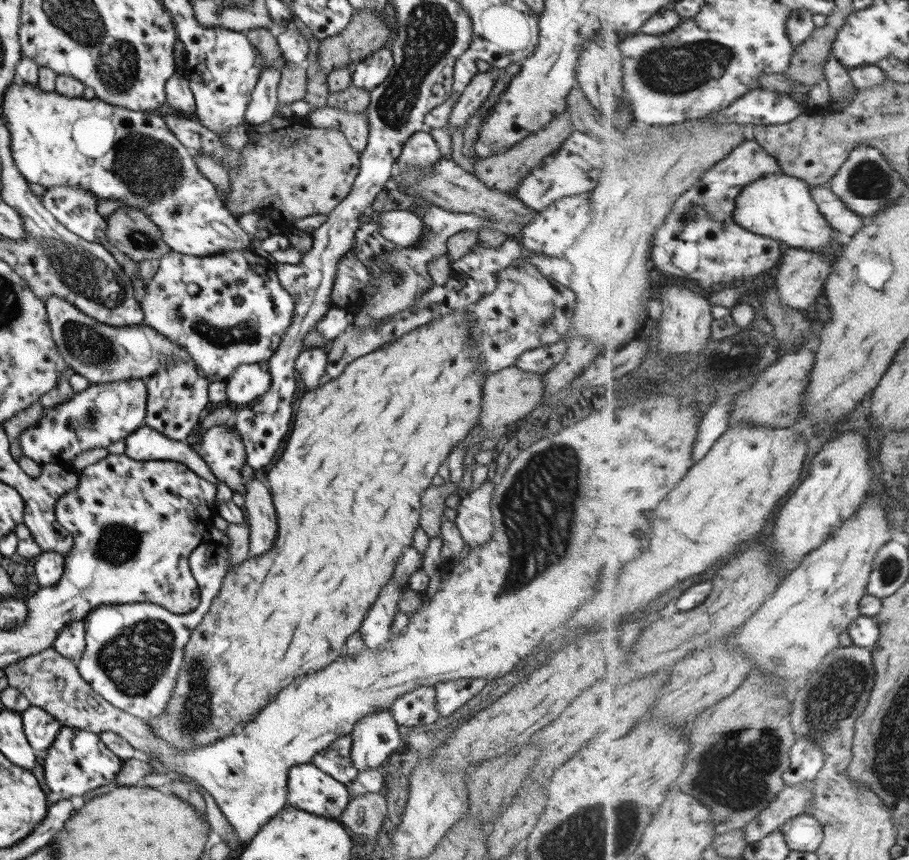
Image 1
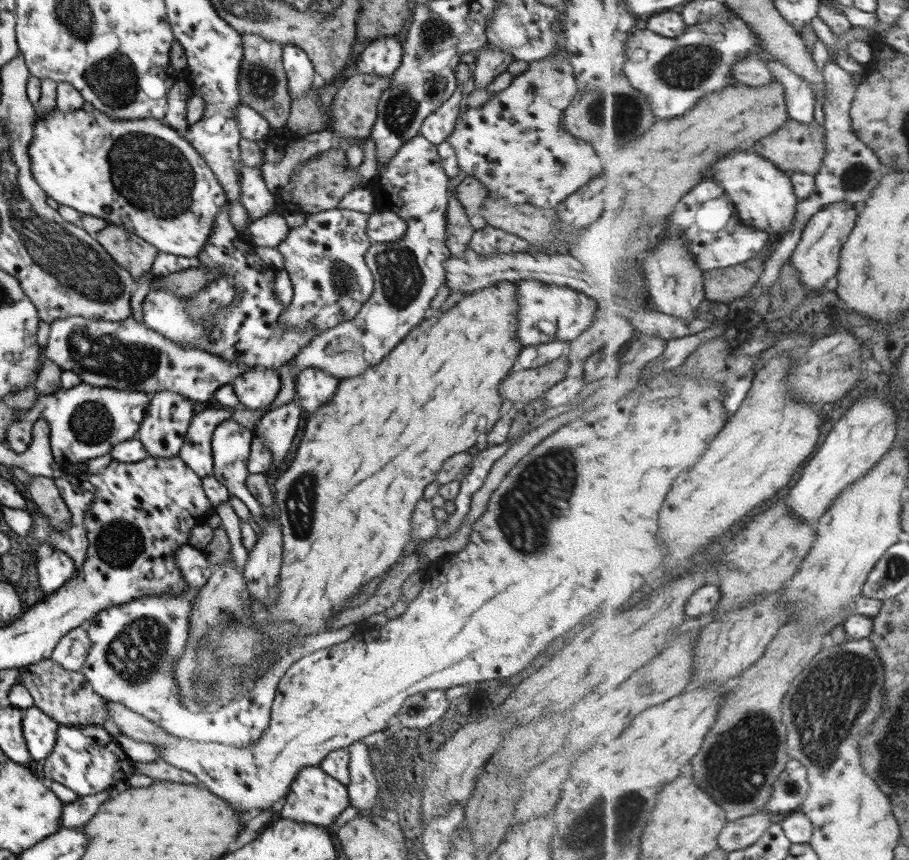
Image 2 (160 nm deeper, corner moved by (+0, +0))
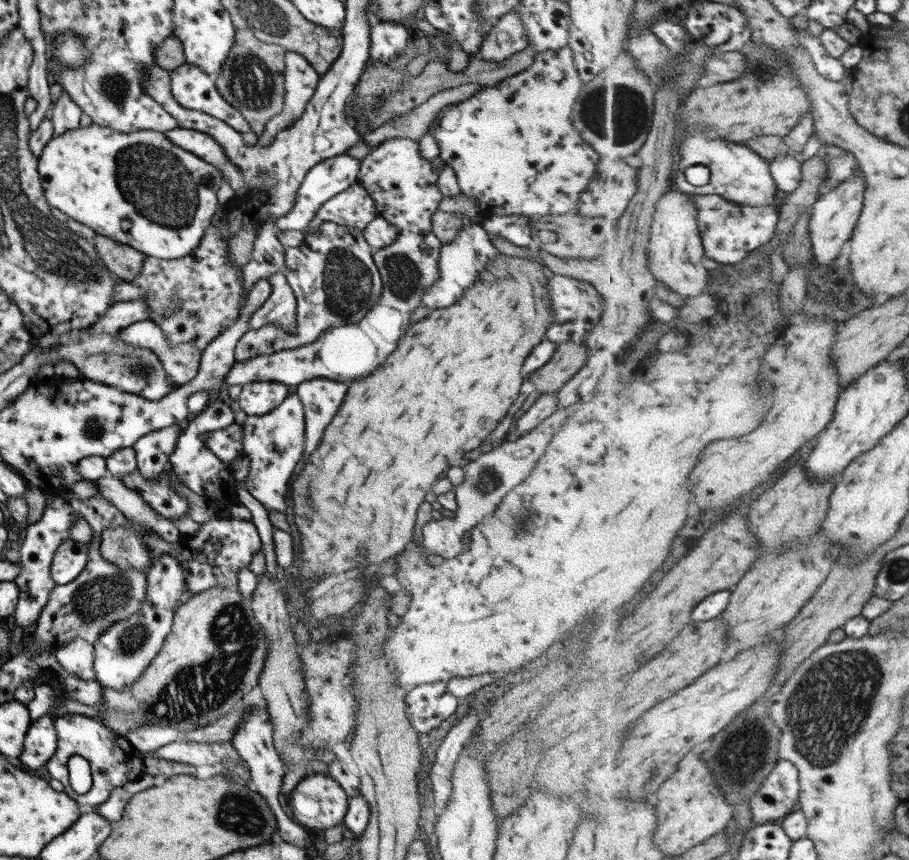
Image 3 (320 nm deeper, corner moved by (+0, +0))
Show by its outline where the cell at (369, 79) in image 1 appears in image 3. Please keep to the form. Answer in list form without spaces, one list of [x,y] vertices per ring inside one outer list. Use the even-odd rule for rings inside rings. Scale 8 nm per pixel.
[[[374,21],[369,28],[368,56],[386,63],[406,47],[407,30],[399,21]]]

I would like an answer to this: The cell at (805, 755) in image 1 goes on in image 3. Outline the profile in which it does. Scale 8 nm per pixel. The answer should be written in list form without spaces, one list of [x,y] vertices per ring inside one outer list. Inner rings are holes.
[[[780,760],[749,800],[752,826],[782,821],[798,810],[800,790],[800,770],[796,763]]]

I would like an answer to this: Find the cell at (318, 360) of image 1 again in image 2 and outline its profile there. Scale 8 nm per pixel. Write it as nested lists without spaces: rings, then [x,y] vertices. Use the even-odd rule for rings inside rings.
[[[305,369],[294,377],[295,399],[303,412],[313,412],[329,403],[339,380],[319,369]]]

